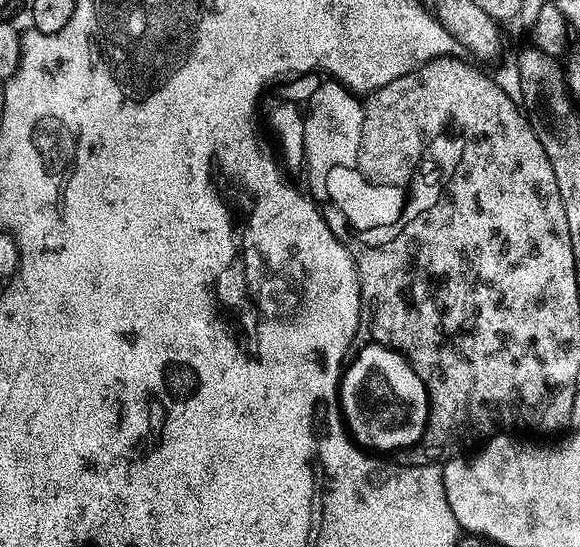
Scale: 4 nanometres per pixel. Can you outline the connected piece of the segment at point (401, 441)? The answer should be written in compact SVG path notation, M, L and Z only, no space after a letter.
M368 344L369 346L365 347L353 361L350 361L350 364L346 367L346 370L342 373L341 384L339 387L339 404L342 408L342 415L348 428L350 435L357 444L363 448L381 452L377 450L397 450L399 448L408 448L414 447L417 442L420 441L423 431L425 430L426 420L429 417L429 398L428 390L414 369L411 368L410 364L400 353L395 350L390 350L389 347L380 345L380 344Z

